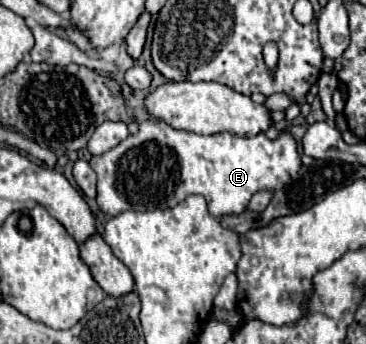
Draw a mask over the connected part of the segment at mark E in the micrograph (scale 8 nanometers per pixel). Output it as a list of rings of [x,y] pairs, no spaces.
[[[163,121],[139,123],[139,133],[129,135],[105,155],[91,157],[91,169],[97,173],[97,205],[103,213],[115,217],[121,211],[149,211],[151,207],[175,207],[189,195],[203,195],[213,217],[239,215],[245,211],[249,199],[257,191],[279,191],[301,169],[301,155],[291,133],[279,131],[277,139],[267,139],[263,133],[253,137],[239,137],[229,133],[197,135],[191,131],[177,131]]]

